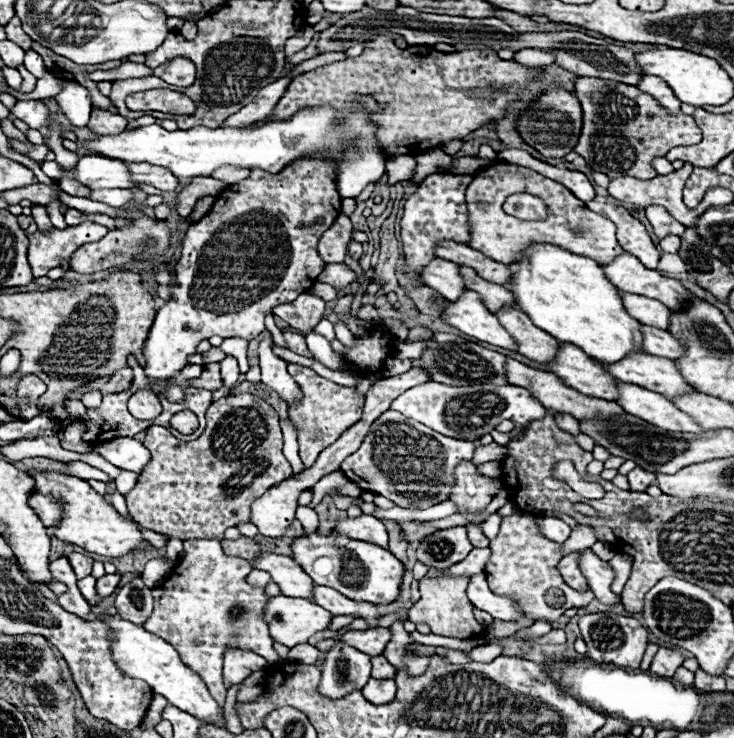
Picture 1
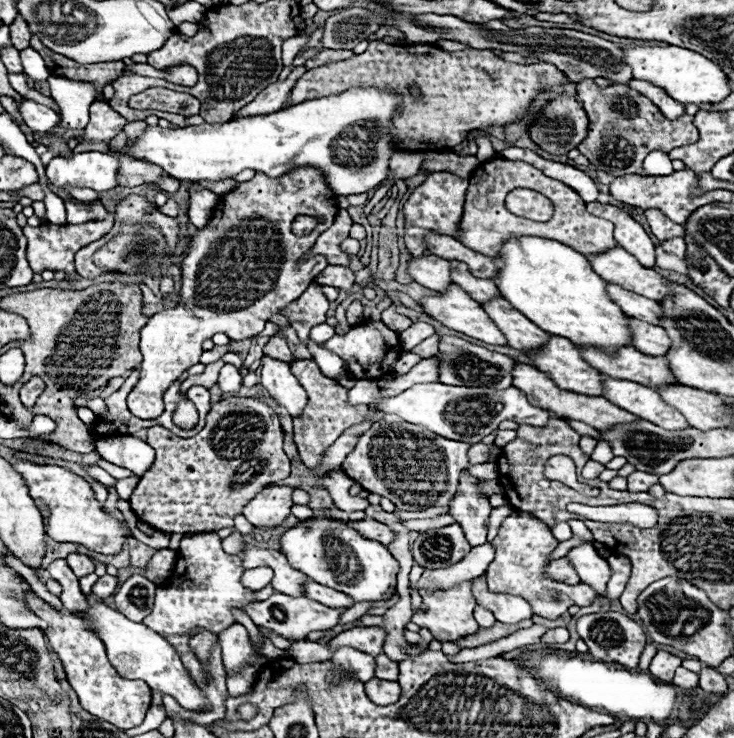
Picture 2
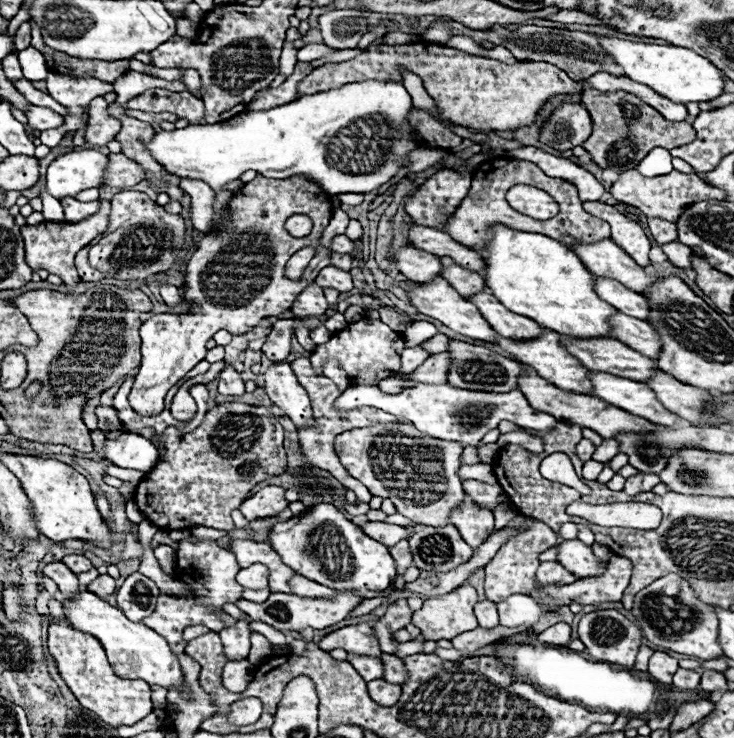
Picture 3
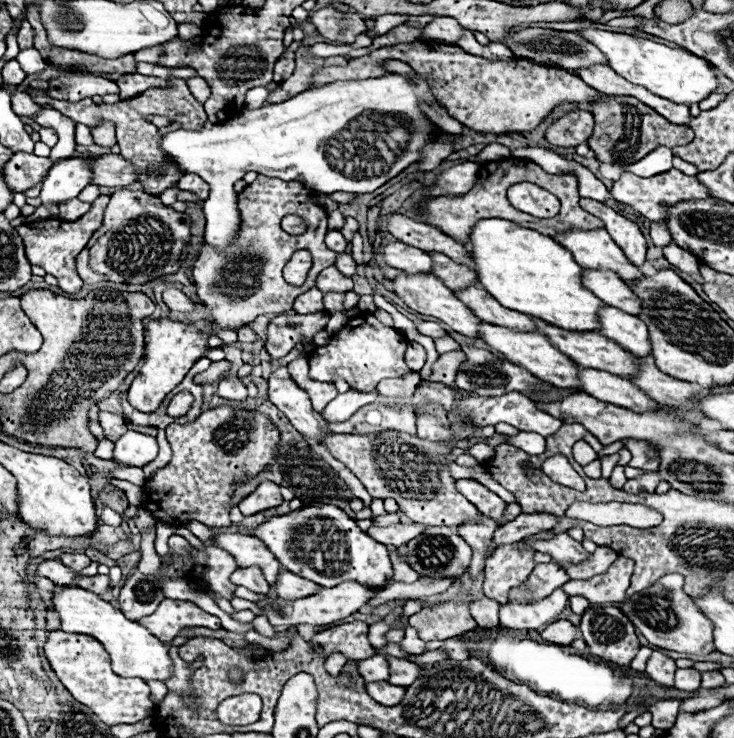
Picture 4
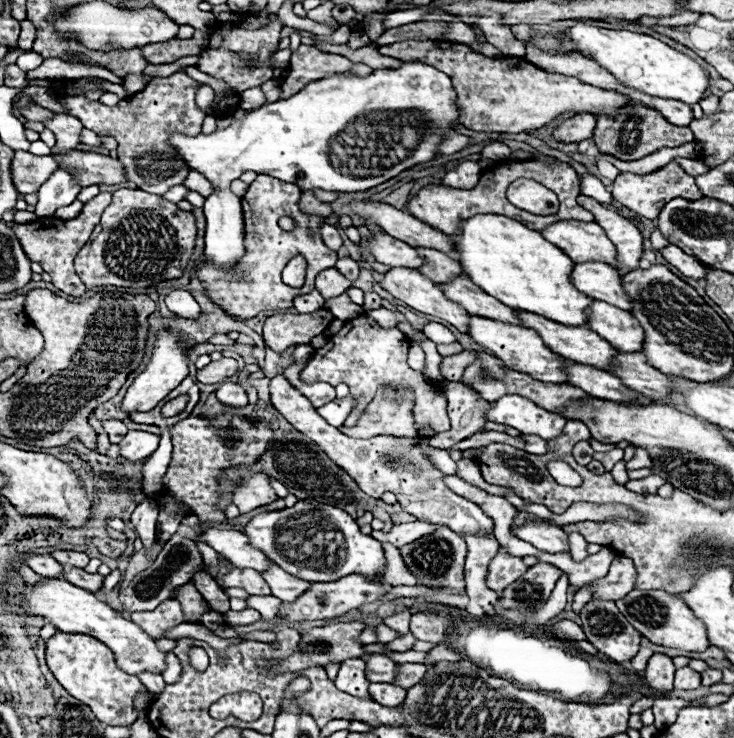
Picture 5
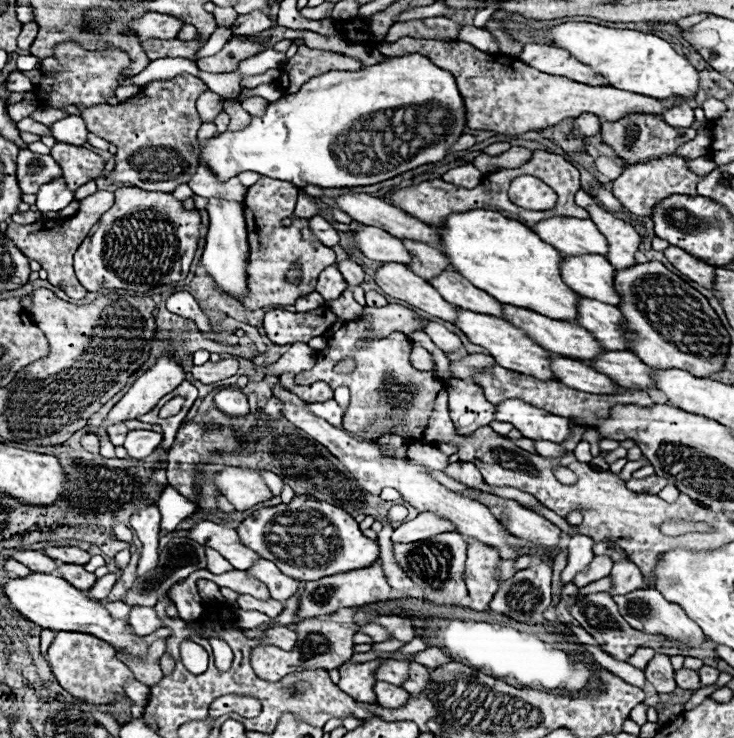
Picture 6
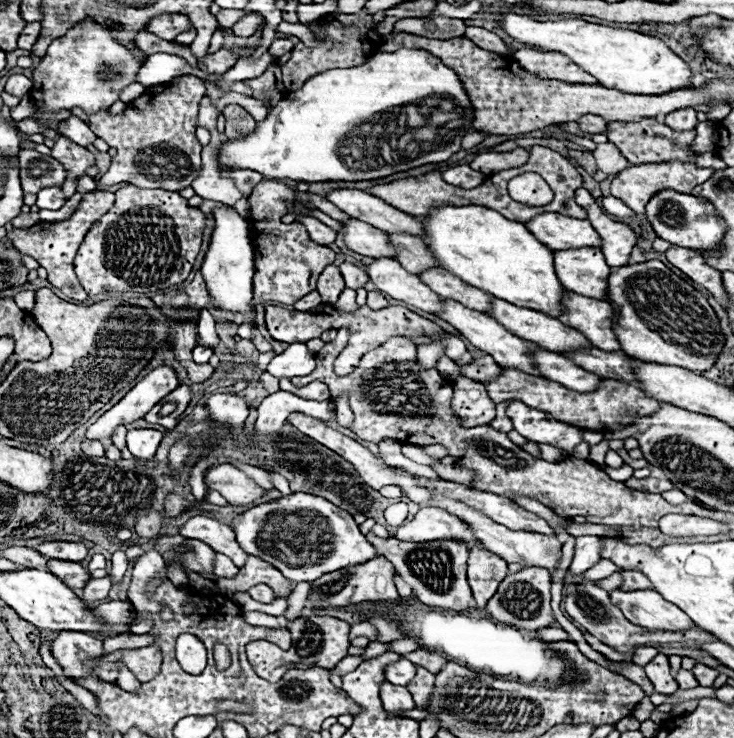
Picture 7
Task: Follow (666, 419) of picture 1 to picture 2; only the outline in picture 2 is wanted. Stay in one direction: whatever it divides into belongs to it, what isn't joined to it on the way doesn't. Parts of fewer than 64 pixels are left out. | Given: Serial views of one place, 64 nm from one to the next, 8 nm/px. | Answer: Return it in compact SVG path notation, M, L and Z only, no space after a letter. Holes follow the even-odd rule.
M610 376L602 380L602 388L604 388L602 396L606 400L610 400L612 404L620 406L622 410L642 420L648 420L666 430L688 428L686 418L678 410L664 404L654 388L648 388L644 384L636 384L630 380L616 380Z

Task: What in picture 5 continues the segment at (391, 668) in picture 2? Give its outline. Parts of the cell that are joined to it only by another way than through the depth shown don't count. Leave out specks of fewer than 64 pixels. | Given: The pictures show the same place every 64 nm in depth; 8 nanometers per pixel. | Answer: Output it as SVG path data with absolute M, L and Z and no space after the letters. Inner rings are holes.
M398 664L398 666L400 666L400 672L398 672L398 680L394 684L402 686L406 690L416 686L416 684L420 684L420 680L426 674L426 666L424 664Z

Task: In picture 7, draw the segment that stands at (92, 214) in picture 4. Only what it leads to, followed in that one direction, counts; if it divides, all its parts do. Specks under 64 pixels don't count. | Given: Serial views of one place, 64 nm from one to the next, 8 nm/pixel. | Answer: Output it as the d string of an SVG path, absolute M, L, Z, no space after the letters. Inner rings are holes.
M104 190L90 192L88 196L84 196L84 200L80 202L80 208L76 210L76 214L70 220L64 220L64 222L38 222L32 228L10 228L8 238L14 242L14 246L22 254L32 256L42 268L48 270L48 282L50 284L60 288L66 296L84 302L88 298L88 294L80 286L80 282L74 274L72 262L74 262L74 256L76 256L78 246L82 244L86 232L92 228L92 224L96 220L100 220L112 208L112 204L114 204L114 194L112 192L104 192Z

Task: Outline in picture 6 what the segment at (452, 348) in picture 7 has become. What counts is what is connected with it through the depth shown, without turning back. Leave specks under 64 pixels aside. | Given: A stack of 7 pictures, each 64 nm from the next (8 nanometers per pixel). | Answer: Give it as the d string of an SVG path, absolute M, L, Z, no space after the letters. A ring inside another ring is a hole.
M430 322L424 332L426 332L426 334L432 338L432 342L434 342L440 350L444 350L444 352L454 352L454 350L462 348L462 340L460 340L456 334L452 334L450 330L446 330L442 324Z

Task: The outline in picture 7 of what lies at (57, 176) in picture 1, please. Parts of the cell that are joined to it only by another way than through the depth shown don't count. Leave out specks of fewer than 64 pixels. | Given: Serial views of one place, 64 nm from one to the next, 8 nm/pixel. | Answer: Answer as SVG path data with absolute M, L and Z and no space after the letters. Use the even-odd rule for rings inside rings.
M46 188L46 190L38 192L36 206L40 210L58 210L64 206L64 202L66 202L66 198L62 194L62 188Z

